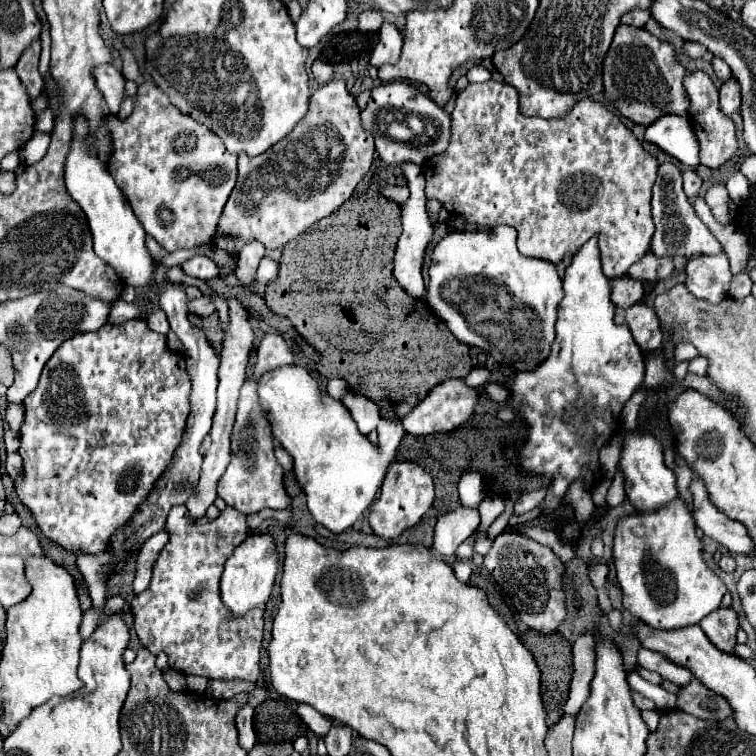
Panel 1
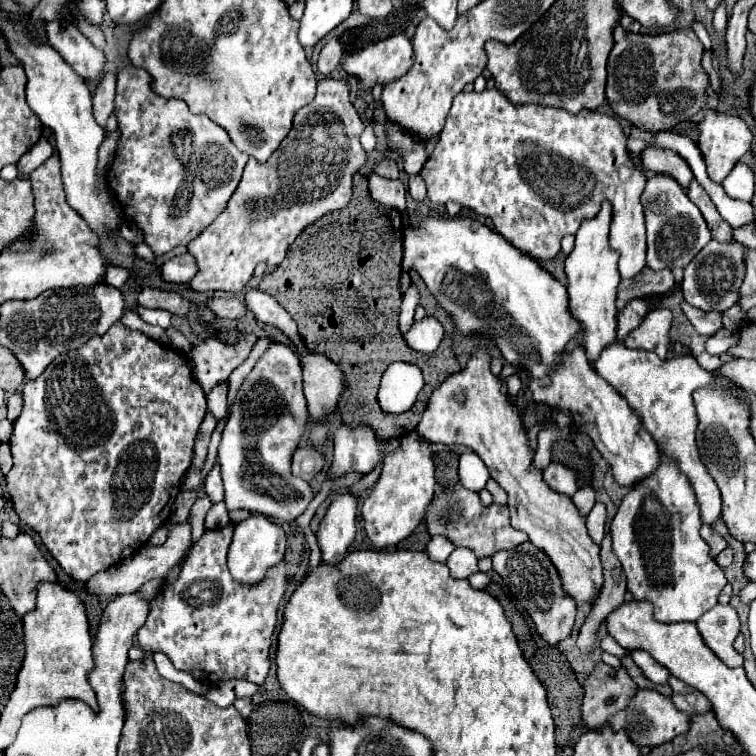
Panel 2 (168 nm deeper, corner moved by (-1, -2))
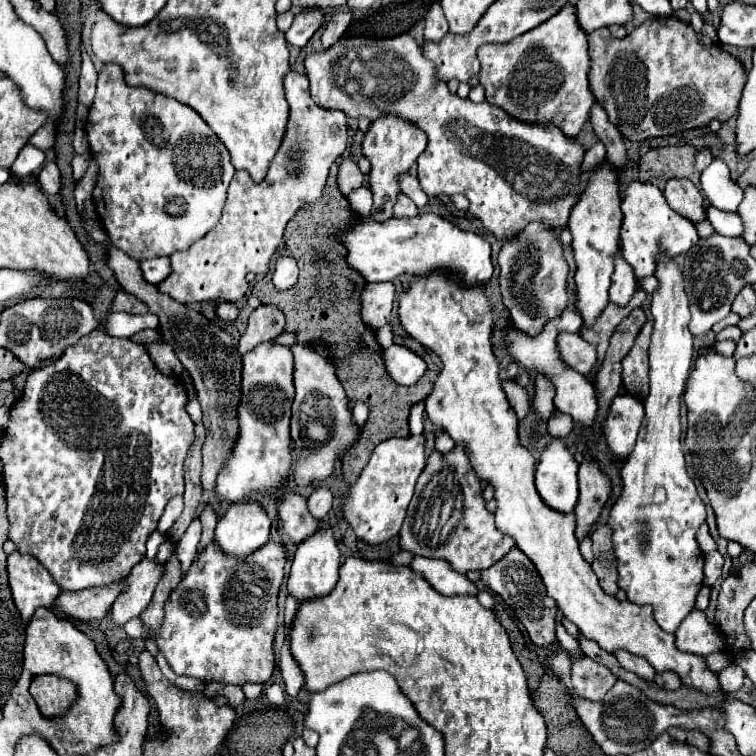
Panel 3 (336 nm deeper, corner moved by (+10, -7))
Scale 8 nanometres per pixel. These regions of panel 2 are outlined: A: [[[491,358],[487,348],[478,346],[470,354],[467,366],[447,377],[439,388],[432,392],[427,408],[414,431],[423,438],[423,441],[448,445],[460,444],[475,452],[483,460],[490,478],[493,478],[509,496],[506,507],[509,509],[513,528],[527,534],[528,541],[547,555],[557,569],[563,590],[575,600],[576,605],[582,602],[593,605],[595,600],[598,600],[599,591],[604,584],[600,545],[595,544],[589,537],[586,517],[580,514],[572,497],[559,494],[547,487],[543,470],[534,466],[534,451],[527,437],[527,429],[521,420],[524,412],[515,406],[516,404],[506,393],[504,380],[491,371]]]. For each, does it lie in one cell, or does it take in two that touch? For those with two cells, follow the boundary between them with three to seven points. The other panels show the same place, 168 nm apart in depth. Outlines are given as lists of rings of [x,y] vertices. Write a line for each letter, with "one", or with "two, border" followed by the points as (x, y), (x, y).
A: one

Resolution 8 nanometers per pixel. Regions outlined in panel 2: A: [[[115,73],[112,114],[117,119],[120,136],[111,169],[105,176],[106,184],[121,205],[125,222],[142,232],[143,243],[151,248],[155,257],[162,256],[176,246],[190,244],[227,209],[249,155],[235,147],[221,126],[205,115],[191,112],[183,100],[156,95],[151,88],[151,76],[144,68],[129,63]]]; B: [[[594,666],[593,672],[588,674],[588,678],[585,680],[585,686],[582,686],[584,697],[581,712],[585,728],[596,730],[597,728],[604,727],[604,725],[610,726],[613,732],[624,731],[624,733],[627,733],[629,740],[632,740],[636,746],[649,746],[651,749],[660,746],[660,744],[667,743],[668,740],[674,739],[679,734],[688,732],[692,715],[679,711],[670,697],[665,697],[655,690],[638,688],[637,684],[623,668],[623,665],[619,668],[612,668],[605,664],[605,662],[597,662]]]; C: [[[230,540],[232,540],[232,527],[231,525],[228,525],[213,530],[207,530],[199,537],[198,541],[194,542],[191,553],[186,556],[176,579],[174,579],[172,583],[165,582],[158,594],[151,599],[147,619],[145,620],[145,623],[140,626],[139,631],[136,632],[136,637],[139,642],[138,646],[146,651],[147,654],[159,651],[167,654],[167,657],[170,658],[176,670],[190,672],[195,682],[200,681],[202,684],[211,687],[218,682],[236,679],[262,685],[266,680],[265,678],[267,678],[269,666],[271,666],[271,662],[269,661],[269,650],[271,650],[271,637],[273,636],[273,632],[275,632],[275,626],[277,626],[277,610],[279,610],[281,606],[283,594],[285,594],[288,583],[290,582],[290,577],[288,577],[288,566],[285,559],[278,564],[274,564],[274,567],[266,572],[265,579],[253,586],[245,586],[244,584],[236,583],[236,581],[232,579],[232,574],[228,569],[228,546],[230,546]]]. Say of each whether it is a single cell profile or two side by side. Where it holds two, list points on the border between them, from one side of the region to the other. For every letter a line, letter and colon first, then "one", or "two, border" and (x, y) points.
A: one
B: two, border (637, 686), (629, 702), (613, 713), (605, 721), (606, 724)
C: one

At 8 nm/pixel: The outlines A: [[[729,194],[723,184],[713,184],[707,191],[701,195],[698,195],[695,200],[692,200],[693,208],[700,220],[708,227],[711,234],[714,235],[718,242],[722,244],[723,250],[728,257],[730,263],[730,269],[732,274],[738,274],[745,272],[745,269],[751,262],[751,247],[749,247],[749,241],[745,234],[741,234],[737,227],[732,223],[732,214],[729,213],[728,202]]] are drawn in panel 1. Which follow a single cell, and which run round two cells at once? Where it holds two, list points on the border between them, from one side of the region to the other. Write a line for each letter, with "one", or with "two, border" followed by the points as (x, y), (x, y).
A: two, border (702, 194), (713, 217), (722, 224), (731, 223)

